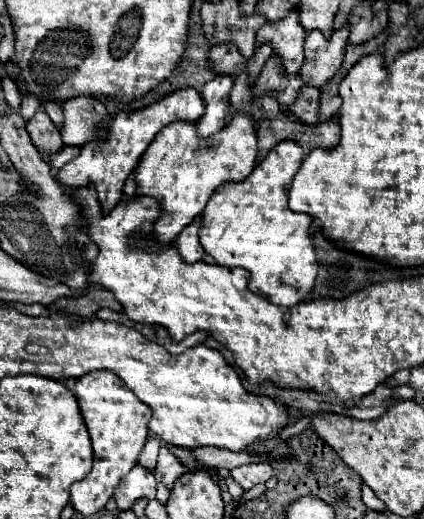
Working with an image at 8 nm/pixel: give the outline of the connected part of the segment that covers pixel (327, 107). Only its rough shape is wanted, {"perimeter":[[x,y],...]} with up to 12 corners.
{"perimeter":[[338,94],[320,96],[320,120],[336,116],[342,98]]}

